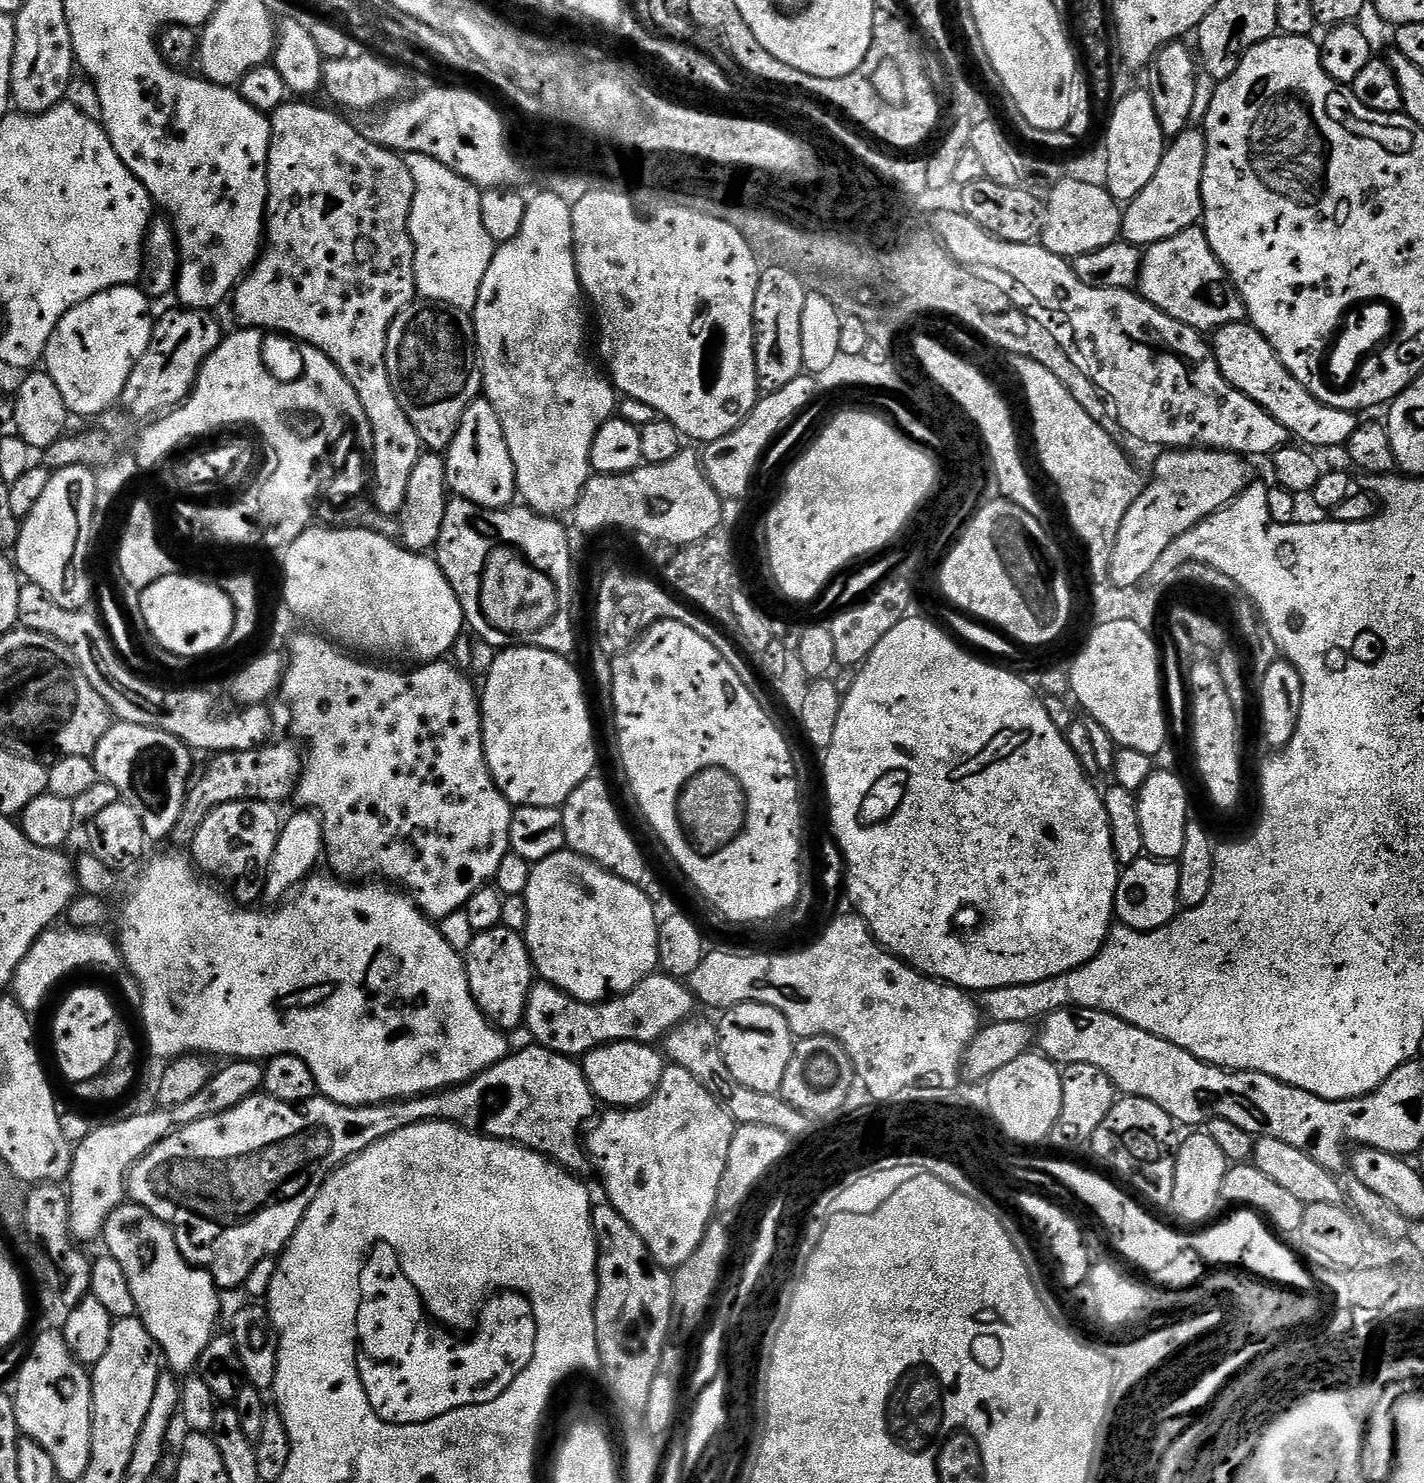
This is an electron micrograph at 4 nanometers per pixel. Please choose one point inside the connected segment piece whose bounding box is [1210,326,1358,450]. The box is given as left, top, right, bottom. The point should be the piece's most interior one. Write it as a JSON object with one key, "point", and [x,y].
{"point":[1247,361]}

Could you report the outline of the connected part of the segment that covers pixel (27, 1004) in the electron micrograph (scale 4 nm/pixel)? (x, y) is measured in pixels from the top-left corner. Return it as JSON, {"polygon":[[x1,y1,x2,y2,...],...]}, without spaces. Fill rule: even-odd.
{"polygon":[[53,926,44,932,30,946,26,958,12,975,10,985,11,995,22,1006,22,1010,29,1014,36,1011,44,1004,44,999,52,992,52,987,59,980,67,978,71,972,79,968,101,968,104,972,124,972,126,965,121,957,117,941,107,936,104,930,91,928,74,928,71,926]]}

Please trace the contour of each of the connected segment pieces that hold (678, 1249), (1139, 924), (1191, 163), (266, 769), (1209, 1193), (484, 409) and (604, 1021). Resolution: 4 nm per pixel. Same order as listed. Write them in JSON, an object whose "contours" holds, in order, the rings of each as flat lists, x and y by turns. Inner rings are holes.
{"contours":[[[675,1066,665,1067,664,1073,660,1078,660,1084,656,1088,656,1093,645,1104,639,1104,636,1108,625,1108,623,1110,608,1110,604,1117,601,1115,595,1121,596,1129,592,1133,589,1131,586,1136,586,1156,596,1167,596,1172,600,1175,600,1180,604,1183,604,1192,608,1195,611,1207,618,1214,622,1214,622,1218,626,1218,626,1222,631,1228,639,1234,642,1242,646,1242,648,1253,652,1255,652,1259,665,1270,675,1270,680,1264,690,1258,690,1254,694,1254,694,1250,698,1250,698,1246,702,1242,702,1238,706,1234,709,1224,713,1223,714,1216,712,1212,717,1211,716,1194,719,1188,719,1182,722,1180,723,1171,726,1170,727,1155,730,1154,731,1139,734,1138,737,1130,737,1123,732,1119,732,1115,726,1111,718,1100,698,1082,698,1078,694,1078,694,1074,690,1074,690,1070,682,1070]],[[1141,858,1127,865,1121,871,1116,891,1115,919,1134,932,1154,932,1157,928,1165,928,1176,917,1180,908,1179,873,1179,863,1170,860]],[[1195,126,1185,128,1165,147,1164,157,1158,166,1158,174,1154,174,1154,178,1150,178,1146,190,1142,190,1135,198,1127,201,1120,221,1120,236,1123,243,1137,246,1157,244,1166,238,1174,238,1174,234,1178,234,1182,230,1197,227,1202,220,1202,170,1205,162,1206,142,1203,131]],[[268,742,258,748,238,750,237,752,217,751,214,756,216,761,200,777,197,775,194,783,189,787,188,794,184,798,182,814,178,814,178,822,173,828,173,842,184,844,184,846,189,845,198,826,202,826,202,822,206,822,206,818,211,814,213,808,223,804,257,800,263,804,280,806,287,796,289,799,295,793,296,784,300,781,300,774,304,771,306,756,299,743,272,743]],[[1196,1130,1193,1136,1185,1135,1180,1141,1180,1148,1176,1152,1176,1165,1172,1167,1172,1212,1180,1220,1188,1224,1200,1224,1203,1220,1211,1221,1216,1207,1222,1204,1220,1191,1222,1182,1228,1173,1230,1162,1222,1148,1218,1146,1207,1131]],[[487,399,473,400,462,414,444,464,447,487,461,500,469,500,480,508,499,510,509,507,517,499,514,462,510,458,498,414]],[[663,974,650,975,624,996,614,996,599,1004,583,1004,550,984,536,982,528,992,524,1024,539,1047,560,1056,582,1058,598,1046,623,1040,655,1045,672,1028,693,1015,692,1004,694,997,691,991,673,976]]]}

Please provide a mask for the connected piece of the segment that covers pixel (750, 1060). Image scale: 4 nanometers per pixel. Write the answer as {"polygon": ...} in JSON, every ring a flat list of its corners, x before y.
{"polygon":[[745,1002,729,1008,721,1016,724,1017,718,1020,720,1056,726,1062,732,1079,755,1092,779,1093,782,1086,782,1074,786,1074,786,1066,790,1066,794,1047,794,1037,786,1017,774,1006,755,1002]]}

